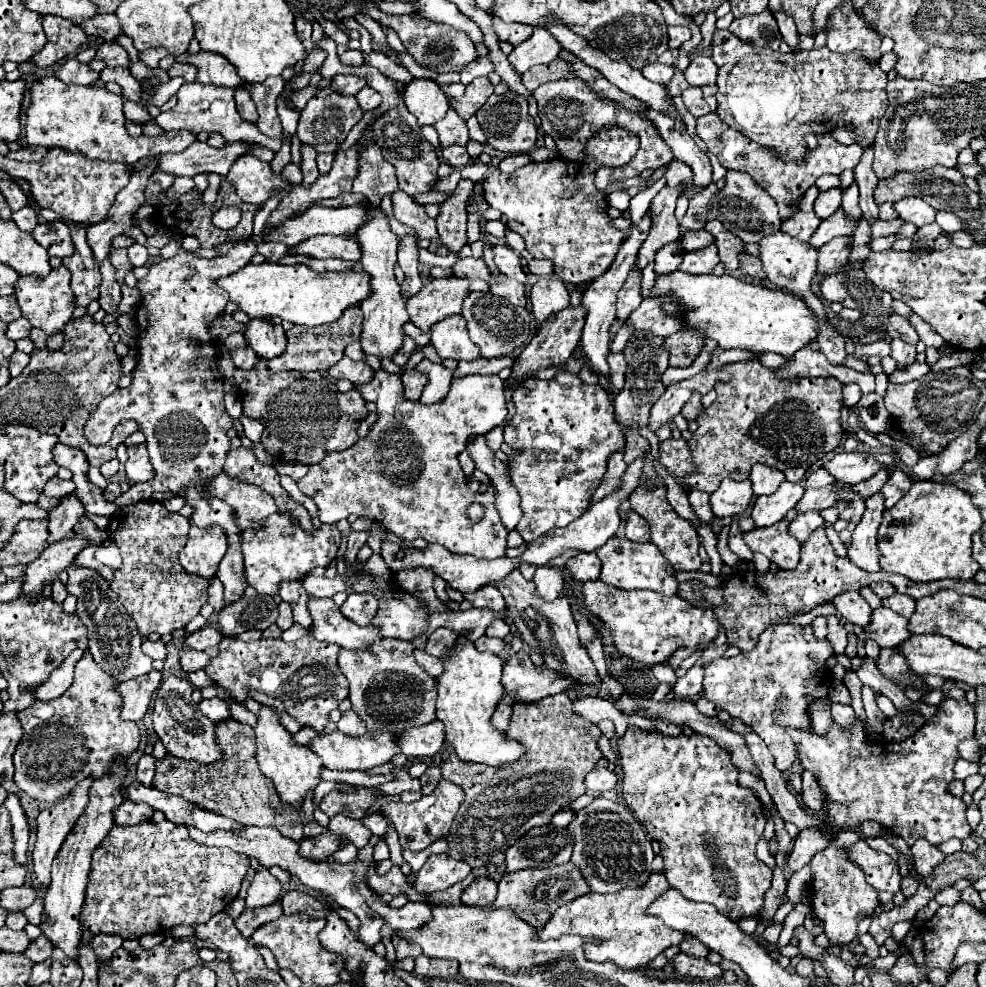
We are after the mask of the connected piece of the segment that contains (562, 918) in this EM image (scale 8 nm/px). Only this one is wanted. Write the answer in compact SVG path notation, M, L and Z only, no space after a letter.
M652 874L650 880L642 886L642 888L634 888L634 890L622 890L618 894L582 894L578 898L574 898L572 902L560 906L550 922L546 922L544 926L536 928L534 936L536 938L552 938L552 936L562 936L562 934L576 934L576 936L592 936L598 938L598 944L592 942L584 942L584 956L592 962L614 962L620 968L642 968L646 966L652 958L656 958L662 950L676 946L684 934L674 932L672 928L668 928L662 920L658 920L656 916L646 914L646 908L650 906L650 902L654 902L660 892L664 892L666 888L670 888L668 880L664 874Z

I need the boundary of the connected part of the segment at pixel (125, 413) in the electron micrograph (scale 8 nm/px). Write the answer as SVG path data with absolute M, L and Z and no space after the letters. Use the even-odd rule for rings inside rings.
M252 240L250 244L238 244L238 248L232 248L226 256L208 260L180 250L174 258L150 266L146 278L138 280L142 294L142 304L136 310L140 348L132 384L106 396L84 426L88 442L96 446L108 442L114 426L122 420L136 420L140 430L146 434L146 446L156 476L148 482L134 483L114 501L117 507L149 500L153 492L170 490L184 496L184 500L194 506L192 520L198 528L208 528L212 524L222 526L228 536L230 552L222 558L216 578L224 584L226 604L242 596L246 580L240 552L242 530L234 522L232 508L224 500L206 496L200 490L200 484L206 478L222 472L226 452L230 450L230 438L226 432L232 426L232 418L224 407L222 376L218 372L218 342L208 334L206 326L224 312L228 302L226 292L222 292L214 280L230 276L230 272L248 264L254 254L256 242ZM182 486L188 490L182 490Z

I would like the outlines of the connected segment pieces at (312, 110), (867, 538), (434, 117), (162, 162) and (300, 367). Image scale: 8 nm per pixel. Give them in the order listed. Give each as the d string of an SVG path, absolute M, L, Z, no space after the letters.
M332 88L318 90L316 96L306 104L306 108L300 112L300 122L298 122L298 132L296 136L300 138L302 144L308 144L316 148L318 154L322 152L336 152L338 146L346 140L350 128L362 118L362 110L358 108L356 98L352 96L338 96Z
M876 492L866 500L866 510L862 514L862 520L852 532L852 544L848 548L848 560L868 572L880 570L878 564L880 552L876 536L882 522L882 512L884 512L884 496L882 492Z
M414 78L406 86L404 102L406 102L406 108L418 118L420 126L438 122L450 108L446 94L430 78Z
M196 140L196 142L190 144L184 152L160 154L160 156L142 158L142 160L138 160L136 164L132 164L130 170L132 170L132 172L140 172L142 168L146 168L146 166L150 166L150 164L156 164L156 170L166 172L166 174L172 174L172 176L190 176L190 178L194 178L194 176L200 174L200 172L216 172L216 174L220 174L220 176L226 176L226 172L230 170L230 164L234 164L234 160L236 160L238 156L242 156L242 154L254 154L254 156L258 156L258 158L264 160L264 162L272 162L272 158L274 158L274 152L272 152L272 150L268 150L268 148L264 148L264 146L254 146L254 144L248 144L248 142L226 144L224 148L212 148L212 146Z
M350 306L350 308L346 308L346 312L342 312L342 316L338 320L334 320L330 324L322 324L322 326L314 326L314 328L294 326L286 334L288 334L288 346L286 346L284 354L268 360L268 368L274 372L282 372L282 370L298 370L298 372L318 370L318 372L324 372L344 356L344 348L350 342L360 340L362 310L358 306Z

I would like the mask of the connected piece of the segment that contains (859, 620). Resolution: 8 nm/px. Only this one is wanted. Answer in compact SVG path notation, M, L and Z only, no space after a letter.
M844 592L842 596L836 596L834 598L834 604L836 604L836 610L840 612L840 616L846 620L846 622L852 622L856 626L862 626L866 628L868 622L870 622L870 606L868 602L858 594L858 592Z

